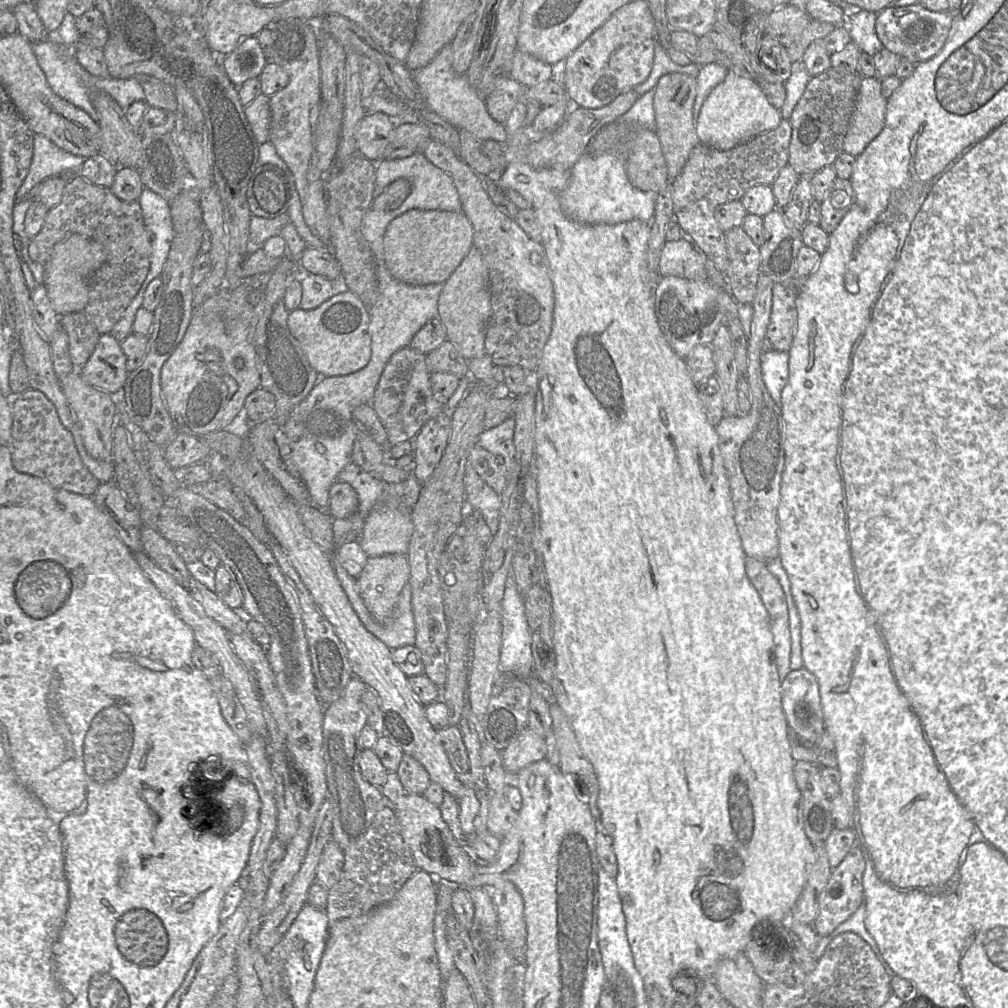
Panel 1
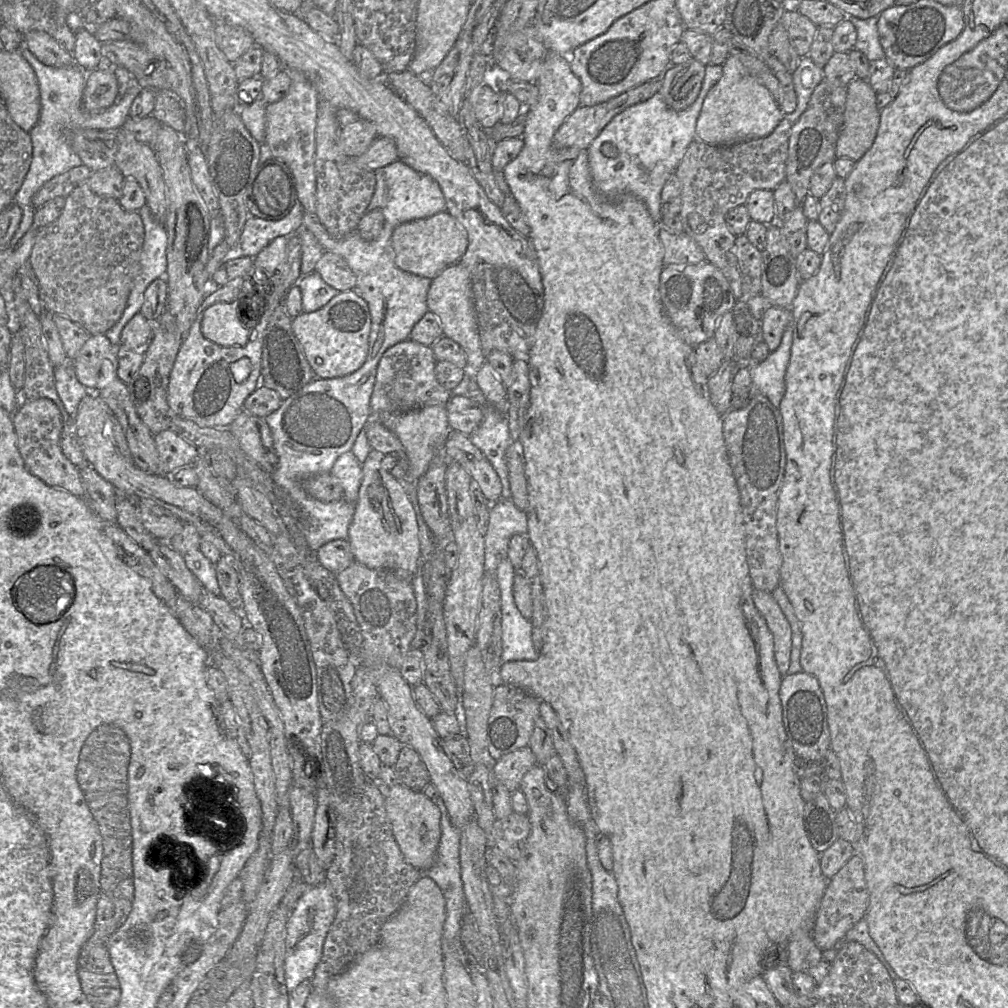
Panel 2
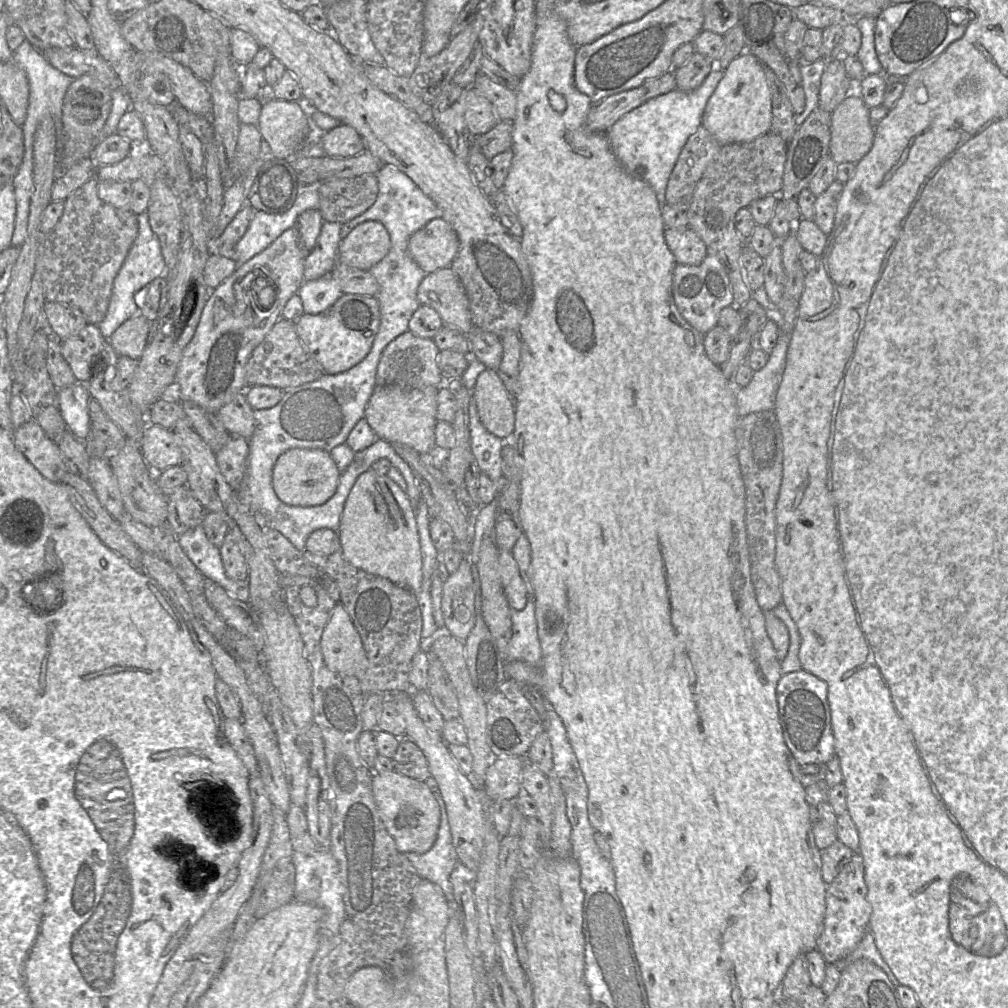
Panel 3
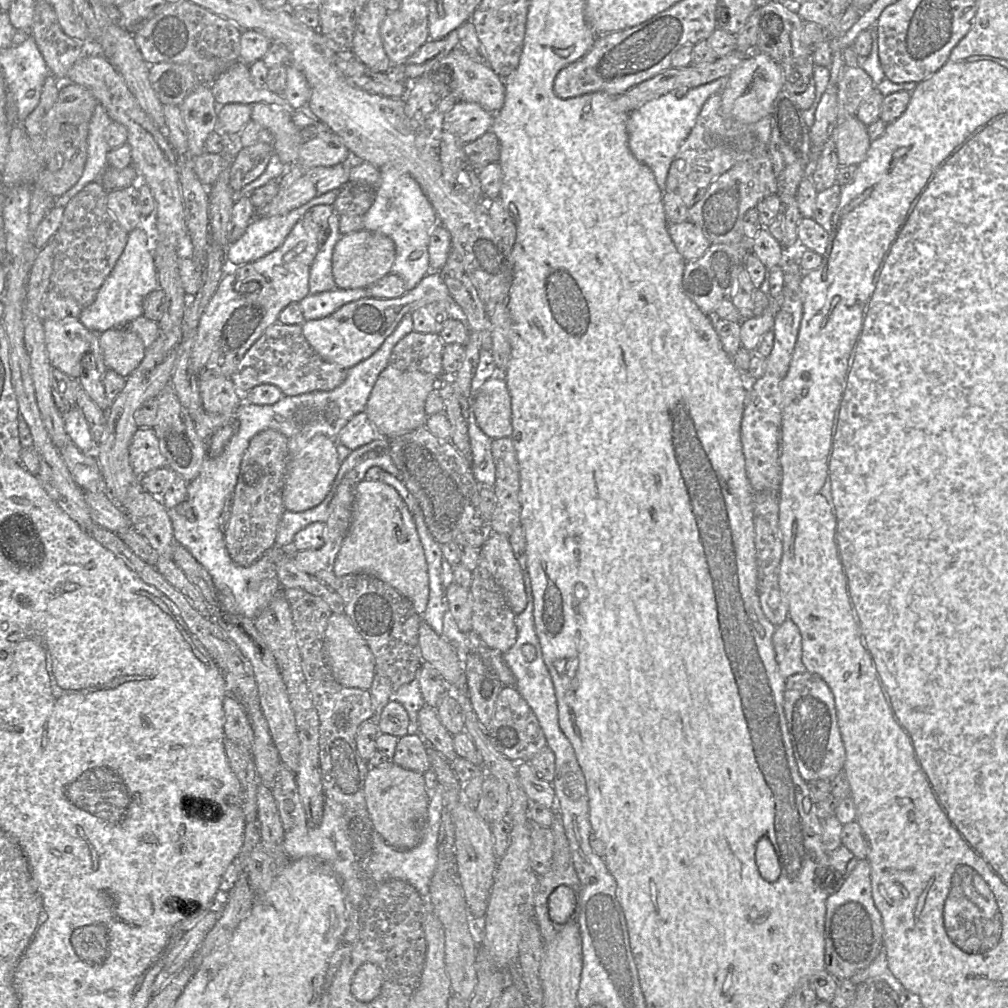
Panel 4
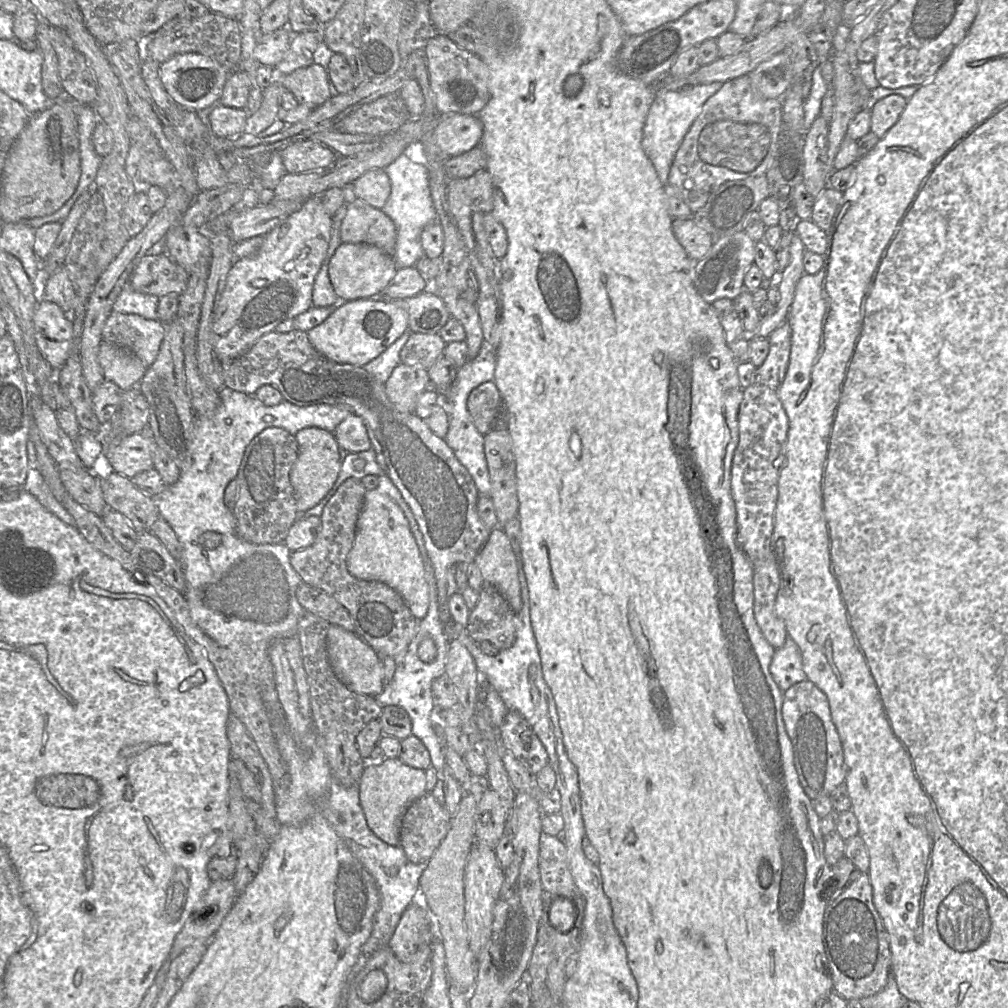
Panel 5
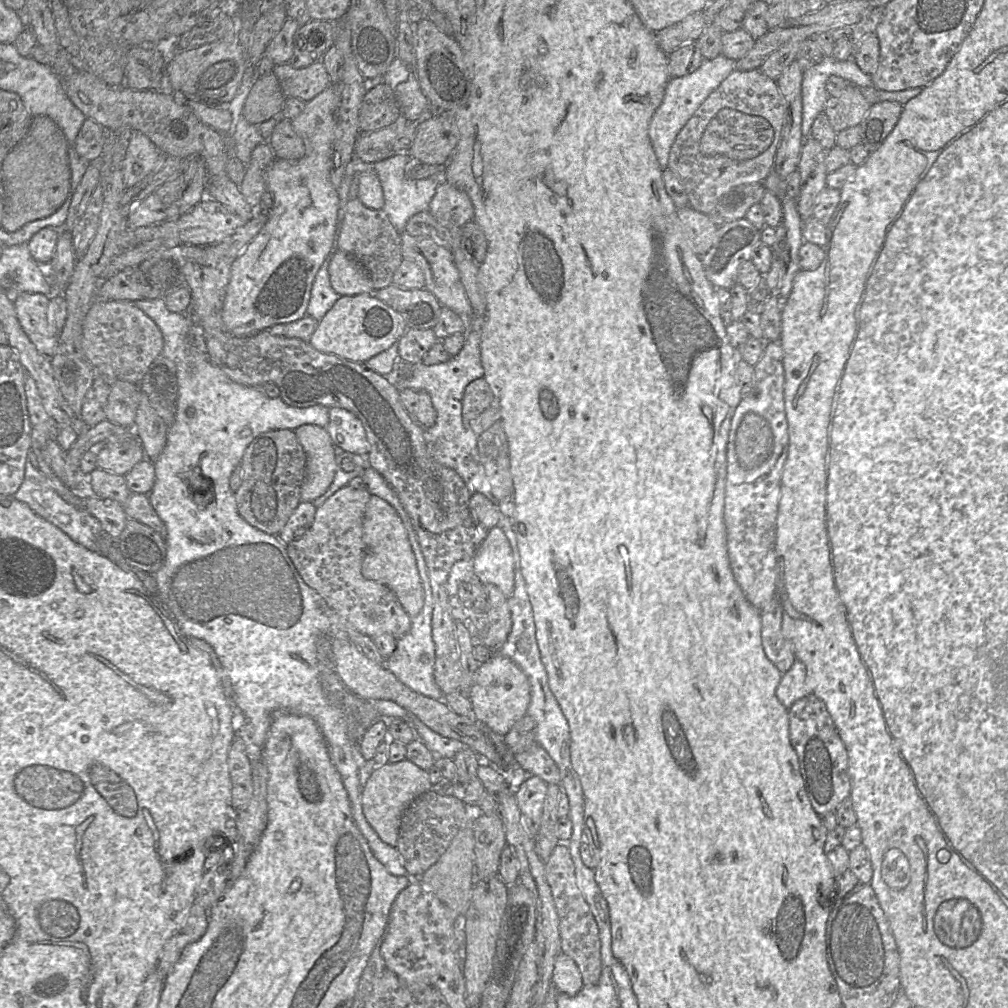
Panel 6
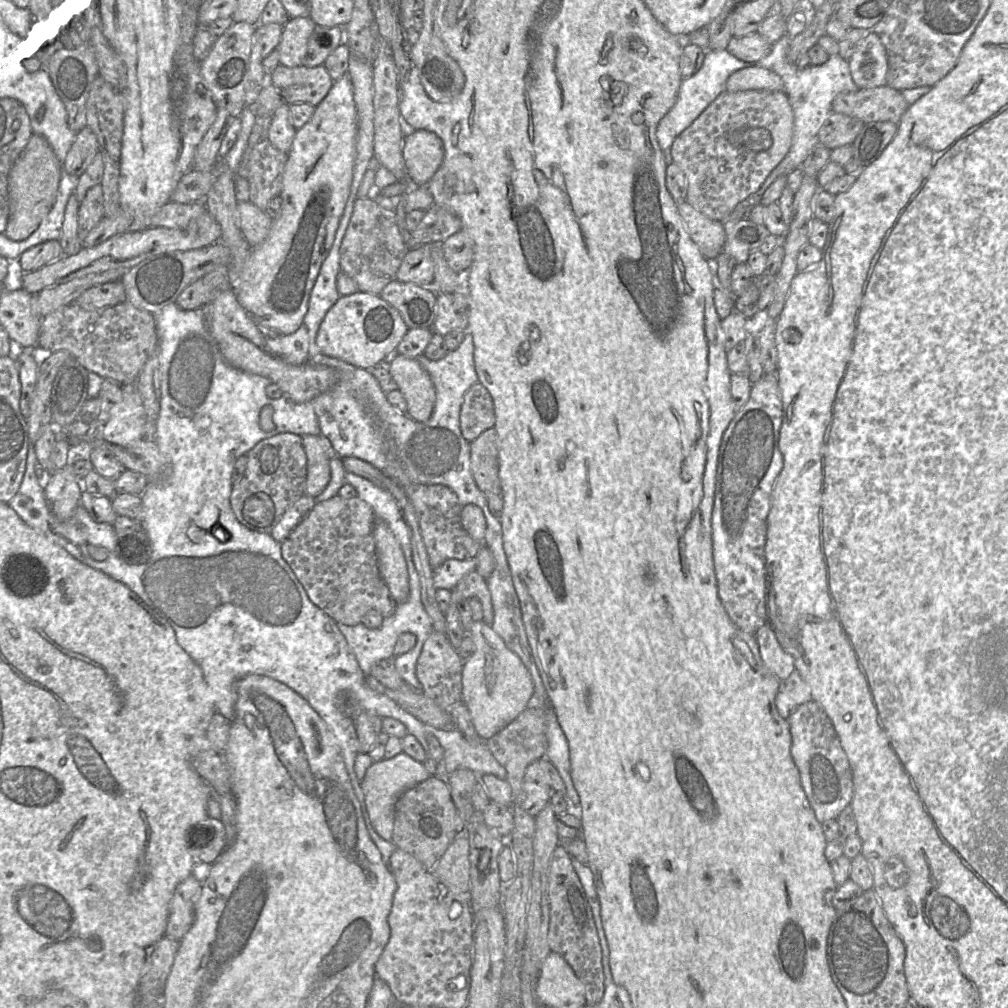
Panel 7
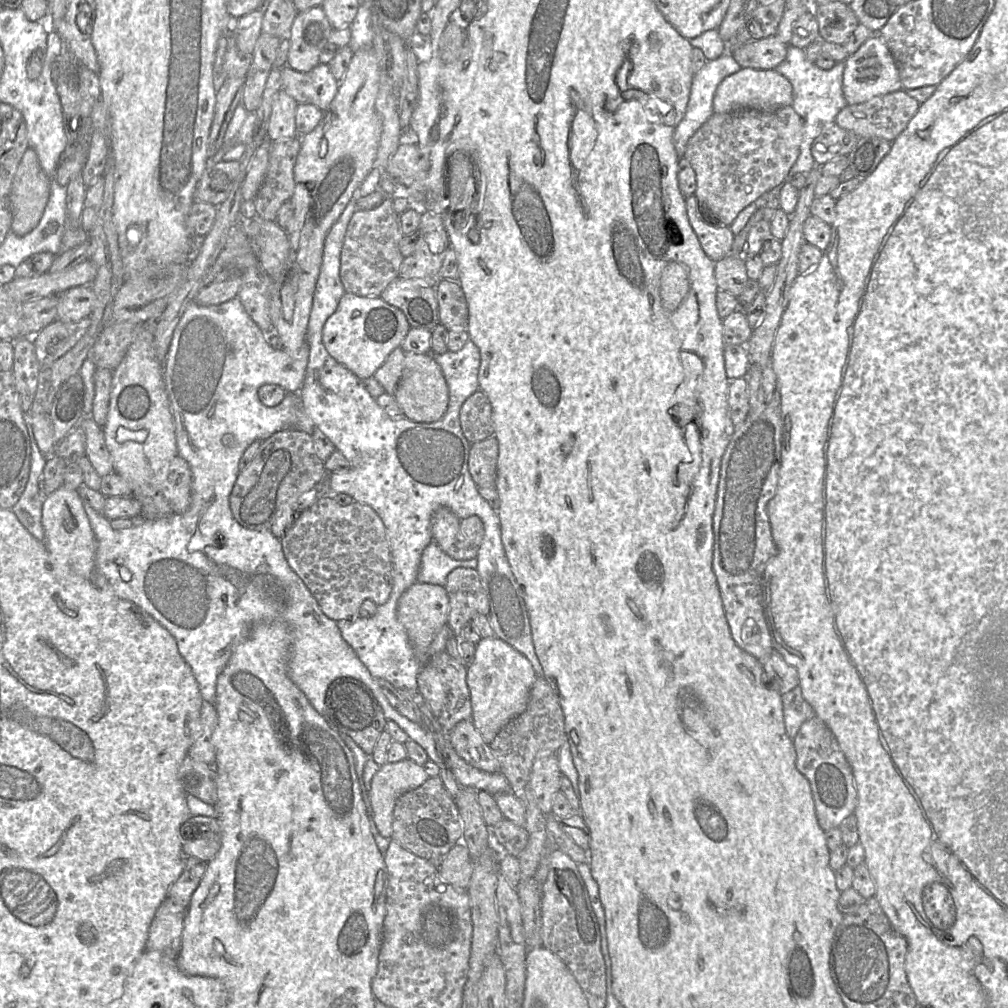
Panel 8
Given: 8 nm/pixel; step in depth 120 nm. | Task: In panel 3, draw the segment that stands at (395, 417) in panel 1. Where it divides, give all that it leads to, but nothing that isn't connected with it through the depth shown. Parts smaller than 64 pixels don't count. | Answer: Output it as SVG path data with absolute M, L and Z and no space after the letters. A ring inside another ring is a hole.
M409 330L398 335L383 350L376 373L377 385L399 385L412 388L434 386L439 388L444 384L438 366L439 348L431 338L419 337Z

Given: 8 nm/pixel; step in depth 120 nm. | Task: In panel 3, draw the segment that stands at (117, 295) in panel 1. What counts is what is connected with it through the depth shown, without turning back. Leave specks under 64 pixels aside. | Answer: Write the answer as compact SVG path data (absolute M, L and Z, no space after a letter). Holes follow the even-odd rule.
M91 178L65 199L58 223L49 233L40 233L35 265L35 271L41 276L45 300L78 308L87 323L93 325L98 325L106 315L114 279L138 234L137 215L102 201L97 188L98 180Z

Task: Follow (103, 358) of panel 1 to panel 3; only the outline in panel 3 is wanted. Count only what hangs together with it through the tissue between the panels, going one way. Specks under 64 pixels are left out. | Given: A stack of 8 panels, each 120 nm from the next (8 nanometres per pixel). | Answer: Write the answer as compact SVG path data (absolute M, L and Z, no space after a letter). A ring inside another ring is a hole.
M87 323L78 334L61 341L61 353L69 364L78 383L87 384L93 374L100 368L100 353L106 339L102 336L97 325Z

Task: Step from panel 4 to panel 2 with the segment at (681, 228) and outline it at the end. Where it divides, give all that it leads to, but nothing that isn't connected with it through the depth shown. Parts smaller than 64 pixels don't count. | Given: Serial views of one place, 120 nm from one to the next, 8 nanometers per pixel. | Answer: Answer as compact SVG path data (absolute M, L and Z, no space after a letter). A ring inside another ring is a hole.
M660 226L659 238L664 247L664 265L695 265L706 260L699 245L687 234L671 234Z

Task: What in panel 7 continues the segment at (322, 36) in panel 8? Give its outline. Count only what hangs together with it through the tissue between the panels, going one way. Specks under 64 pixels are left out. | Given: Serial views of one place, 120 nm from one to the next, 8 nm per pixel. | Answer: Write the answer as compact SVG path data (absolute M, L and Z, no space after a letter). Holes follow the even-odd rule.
M309 16L290 18L286 22L276 48L281 65L301 66L306 55L308 39L315 26L316 24Z

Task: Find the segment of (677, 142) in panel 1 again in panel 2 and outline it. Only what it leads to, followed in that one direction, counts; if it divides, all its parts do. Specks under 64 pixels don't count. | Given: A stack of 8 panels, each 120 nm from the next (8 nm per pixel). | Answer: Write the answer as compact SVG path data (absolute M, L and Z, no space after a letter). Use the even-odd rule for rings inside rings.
M692 59L680 65L668 67L658 78L662 85L659 93L667 106L683 111L694 103L701 90L706 65Z

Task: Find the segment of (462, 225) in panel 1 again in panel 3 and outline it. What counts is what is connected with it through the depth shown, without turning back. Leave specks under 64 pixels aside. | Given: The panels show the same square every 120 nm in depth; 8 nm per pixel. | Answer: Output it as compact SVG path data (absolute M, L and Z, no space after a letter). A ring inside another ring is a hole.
M441 217L430 220L414 232L408 241L411 258L425 273L450 266L458 249L456 232Z

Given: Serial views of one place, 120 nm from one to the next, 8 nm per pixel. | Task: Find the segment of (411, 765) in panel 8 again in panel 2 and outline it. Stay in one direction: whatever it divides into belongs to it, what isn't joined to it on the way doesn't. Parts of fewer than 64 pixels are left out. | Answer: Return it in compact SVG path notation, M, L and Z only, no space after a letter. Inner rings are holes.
M403 784L387 788L385 807L393 836L406 862L418 870L430 868L436 857L441 838L441 812L433 800L422 791L414 791Z

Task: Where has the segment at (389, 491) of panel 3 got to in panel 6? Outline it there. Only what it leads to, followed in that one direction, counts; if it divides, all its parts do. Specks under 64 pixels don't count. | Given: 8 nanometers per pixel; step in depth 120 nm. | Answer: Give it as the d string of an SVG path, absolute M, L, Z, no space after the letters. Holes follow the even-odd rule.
M371 495L363 520L363 542L366 553L361 564L364 578L389 587L402 607L416 616L424 605L424 590L408 533L396 510L382 498Z

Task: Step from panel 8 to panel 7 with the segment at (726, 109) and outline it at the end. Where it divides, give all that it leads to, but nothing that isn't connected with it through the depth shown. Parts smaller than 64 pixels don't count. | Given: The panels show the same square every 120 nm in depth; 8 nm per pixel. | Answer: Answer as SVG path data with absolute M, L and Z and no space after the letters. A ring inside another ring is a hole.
M751 65L732 73L726 81L725 90L728 92L784 91L784 84L781 77L776 73L757 65Z

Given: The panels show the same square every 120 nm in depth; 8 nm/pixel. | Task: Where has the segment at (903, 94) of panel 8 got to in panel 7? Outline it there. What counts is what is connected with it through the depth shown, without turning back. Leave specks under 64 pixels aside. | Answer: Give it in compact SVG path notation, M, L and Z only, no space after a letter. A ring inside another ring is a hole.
M888 85L842 92L832 102L832 111L859 118L864 123L889 121L898 124L908 107L902 93Z

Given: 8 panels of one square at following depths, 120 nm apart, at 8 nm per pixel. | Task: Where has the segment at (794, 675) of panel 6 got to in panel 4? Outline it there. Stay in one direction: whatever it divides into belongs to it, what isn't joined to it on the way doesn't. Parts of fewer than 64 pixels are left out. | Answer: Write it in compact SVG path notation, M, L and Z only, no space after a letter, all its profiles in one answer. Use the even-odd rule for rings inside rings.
M789 617L782 625L774 627L772 644L778 669L783 678L806 672L802 662L800 632Z

